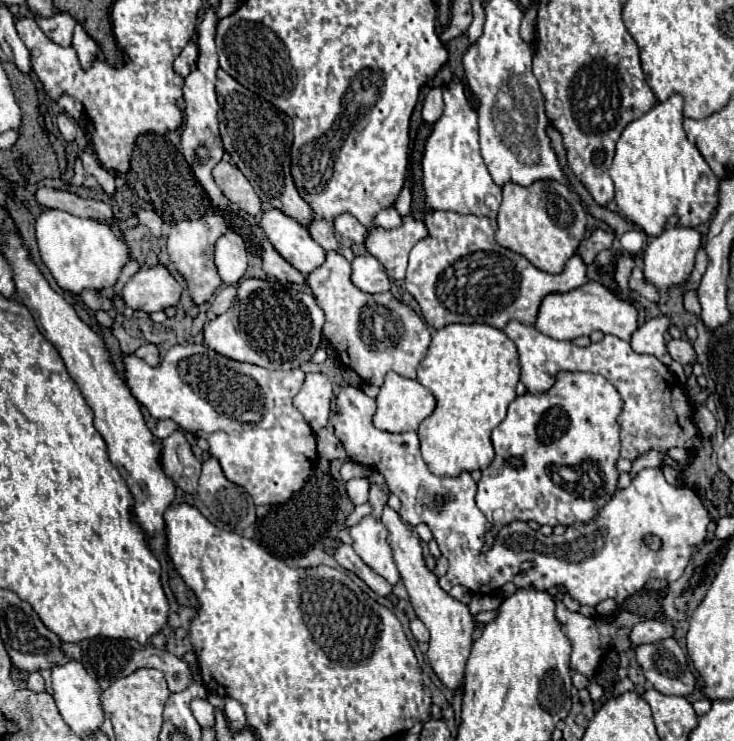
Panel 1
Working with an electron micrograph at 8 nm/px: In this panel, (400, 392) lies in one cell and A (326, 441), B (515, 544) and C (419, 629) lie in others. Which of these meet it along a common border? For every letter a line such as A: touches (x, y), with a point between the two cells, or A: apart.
A: apart
B: touches (385, 430)
C: apart

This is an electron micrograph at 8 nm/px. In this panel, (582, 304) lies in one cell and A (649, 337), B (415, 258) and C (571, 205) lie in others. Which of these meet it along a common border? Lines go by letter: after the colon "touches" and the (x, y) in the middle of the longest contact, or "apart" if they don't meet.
A: touches (634, 331)
B: touches (555, 291)
C: apart

